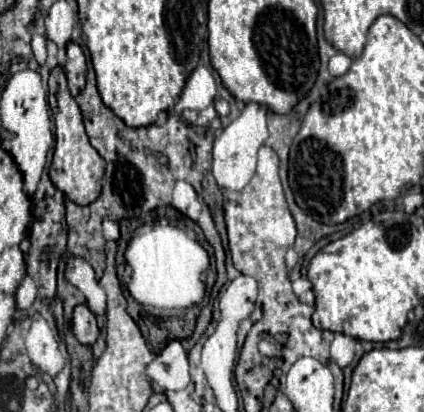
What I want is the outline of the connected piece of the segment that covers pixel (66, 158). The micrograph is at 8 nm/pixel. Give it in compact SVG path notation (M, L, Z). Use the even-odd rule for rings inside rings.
M58 66L50 72L48 88L50 88L48 102L50 102L50 110L56 124L56 142L54 142L54 160L50 166L50 180L54 182L58 190L64 192L68 200L72 200L78 206L86 206L94 202L102 190L100 180L104 176L104 158L90 144L84 124L82 124L80 108L68 90L64 72Z

